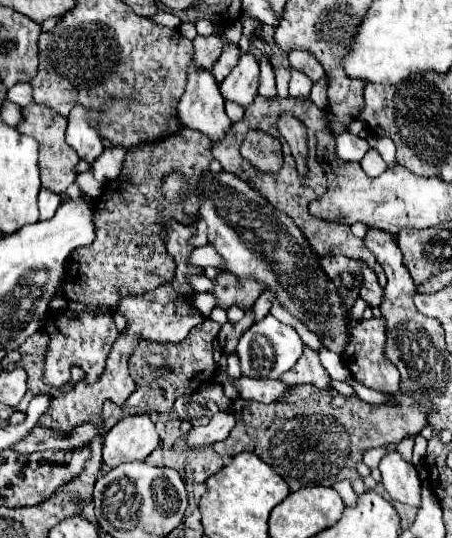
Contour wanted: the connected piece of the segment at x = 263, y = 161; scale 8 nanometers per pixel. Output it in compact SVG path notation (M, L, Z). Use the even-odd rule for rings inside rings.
M250 130L241 143L241 155L261 173L277 173L283 167L281 143L273 137L263 139L263 131Z

